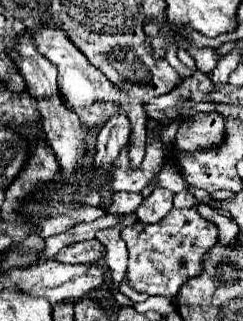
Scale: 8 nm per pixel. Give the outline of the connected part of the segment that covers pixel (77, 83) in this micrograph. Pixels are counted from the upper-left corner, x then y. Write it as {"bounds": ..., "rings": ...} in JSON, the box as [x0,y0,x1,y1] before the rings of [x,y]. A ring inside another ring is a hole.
{"bounds":[28,27,146,167],"rings":[[[42,27],[42,31],[28,31],[28,33],[34,39],[38,53],[44,55],[46,59],[50,59],[50,63],[54,63],[54,67],[58,71],[60,95],[62,95],[66,107],[70,107],[88,129],[102,127],[110,117],[116,115],[118,107],[126,109],[130,125],[132,125],[130,163],[134,167],[138,167],[144,159],[144,143],[146,143],[146,113],[144,113],[142,103],[132,99],[120,87],[114,87],[94,65],[90,65],[88,59],[84,59],[84,55],[78,51],[78,47],[74,47],[74,43],[70,43],[70,37],[60,27]]]}

